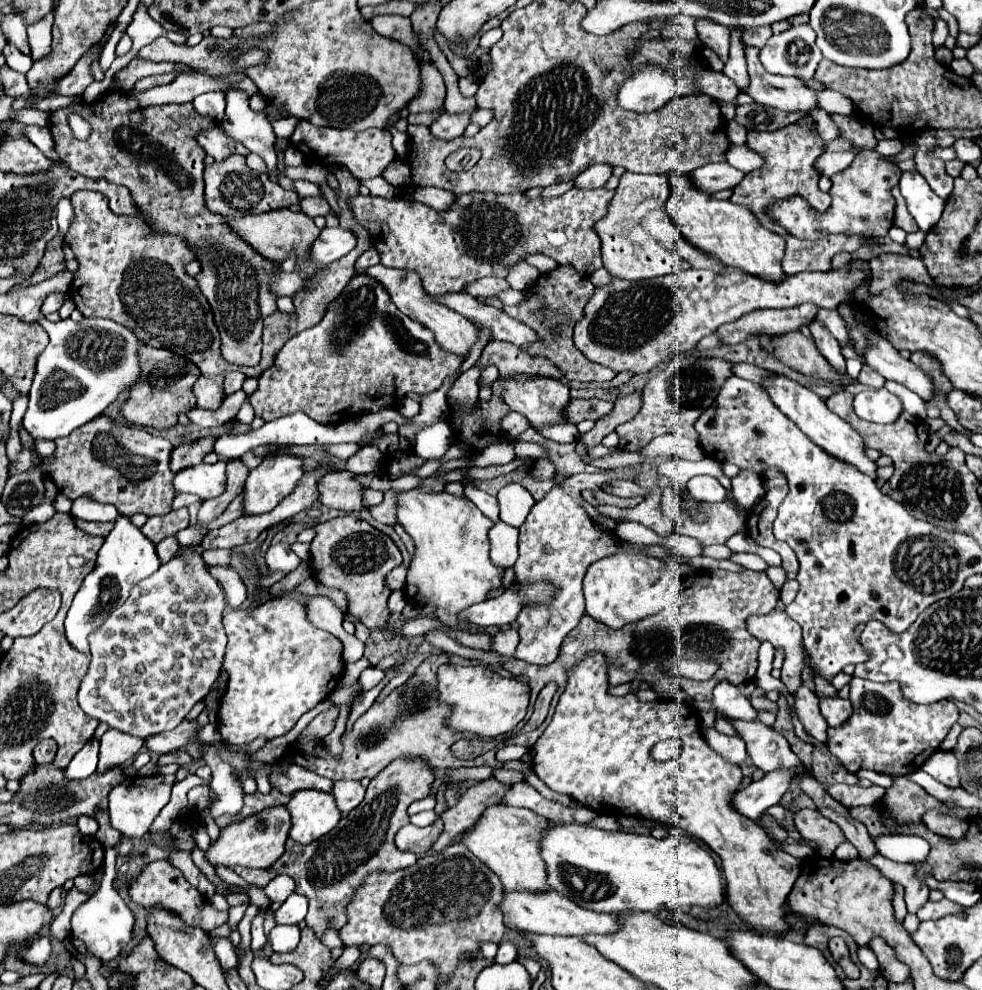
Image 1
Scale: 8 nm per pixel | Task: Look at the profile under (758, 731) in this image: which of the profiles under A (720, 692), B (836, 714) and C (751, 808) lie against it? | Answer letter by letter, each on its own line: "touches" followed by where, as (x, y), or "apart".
A: touches (745, 721)
B: apart
C: touches (783, 767)

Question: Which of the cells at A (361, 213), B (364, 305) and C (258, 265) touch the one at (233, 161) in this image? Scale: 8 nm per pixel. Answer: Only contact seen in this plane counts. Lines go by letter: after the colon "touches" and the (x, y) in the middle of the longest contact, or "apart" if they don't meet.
A: apart
B: apart
C: touches (203, 196)

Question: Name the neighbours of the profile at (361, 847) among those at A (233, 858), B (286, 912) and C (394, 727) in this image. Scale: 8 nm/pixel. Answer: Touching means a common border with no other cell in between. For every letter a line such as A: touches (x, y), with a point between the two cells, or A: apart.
A: touches (281, 855)
B: touches (307, 900)
C: touches (406, 759)

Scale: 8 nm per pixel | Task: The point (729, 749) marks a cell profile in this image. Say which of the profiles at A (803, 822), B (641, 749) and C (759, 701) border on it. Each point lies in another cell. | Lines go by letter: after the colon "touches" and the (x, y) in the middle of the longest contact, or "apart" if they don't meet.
A: apart
B: touches (715, 751)
C: apart

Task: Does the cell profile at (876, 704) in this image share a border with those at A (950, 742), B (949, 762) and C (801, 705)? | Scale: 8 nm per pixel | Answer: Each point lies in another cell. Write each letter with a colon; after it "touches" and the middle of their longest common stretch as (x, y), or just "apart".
A: touches (946, 735)
B: touches (930, 756)
C: touches (826, 735)

